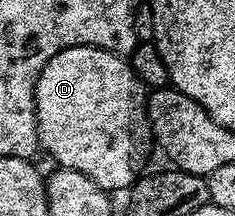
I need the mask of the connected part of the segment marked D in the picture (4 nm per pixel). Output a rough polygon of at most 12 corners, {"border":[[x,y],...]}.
{"border":[[65,48],[34,91],[41,147],[129,189],[148,89],[117,52]]}

